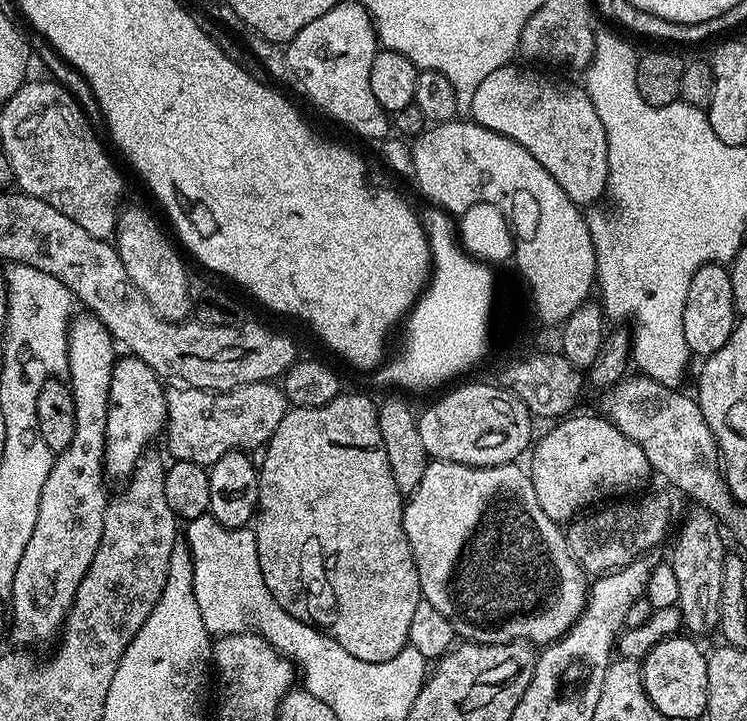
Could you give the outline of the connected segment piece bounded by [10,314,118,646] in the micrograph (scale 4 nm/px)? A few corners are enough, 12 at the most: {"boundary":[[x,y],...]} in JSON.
{"boundary":[[68,326],[74,438],[14,574],[16,646],[59,637],[98,542],[118,345]]}

